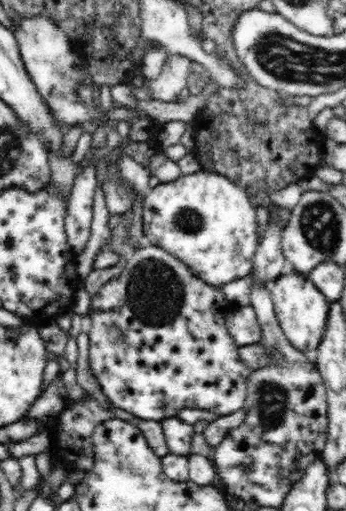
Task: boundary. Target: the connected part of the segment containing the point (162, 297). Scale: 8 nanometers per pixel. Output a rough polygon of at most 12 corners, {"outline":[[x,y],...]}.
{"outline":[[151,244],[91,296],[91,370],[143,420],[244,408],[239,307]]}

